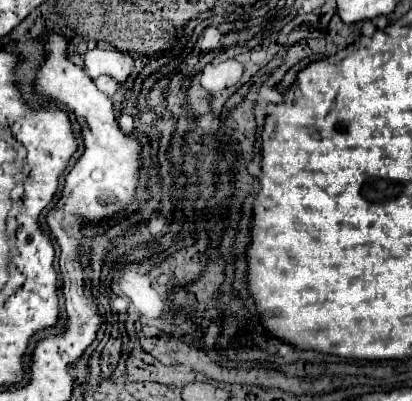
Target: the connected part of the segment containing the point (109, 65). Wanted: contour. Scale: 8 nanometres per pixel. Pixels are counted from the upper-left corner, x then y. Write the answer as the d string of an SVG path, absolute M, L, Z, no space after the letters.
M94 48L84 54L84 68L90 78L110 76L118 84L124 84L134 70L134 60L130 54L110 50L110 48Z

